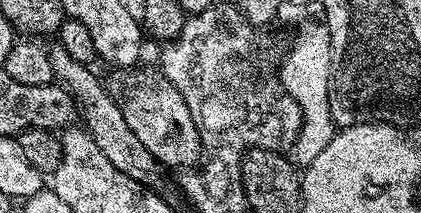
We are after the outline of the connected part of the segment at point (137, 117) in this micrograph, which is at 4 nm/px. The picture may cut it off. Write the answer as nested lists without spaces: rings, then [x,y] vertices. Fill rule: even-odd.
[[[141,67],[113,68],[109,80],[107,76],[109,94],[121,107],[127,126],[135,130],[135,138],[139,138],[139,142],[143,142],[143,146],[151,150],[158,165],[192,169],[202,159],[203,153],[199,132],[193,121],[193,115],[189,113],[187,102],[183,102],[179,90],[175,90],[175,86],[164,76],[156,71],[148,72]]]

